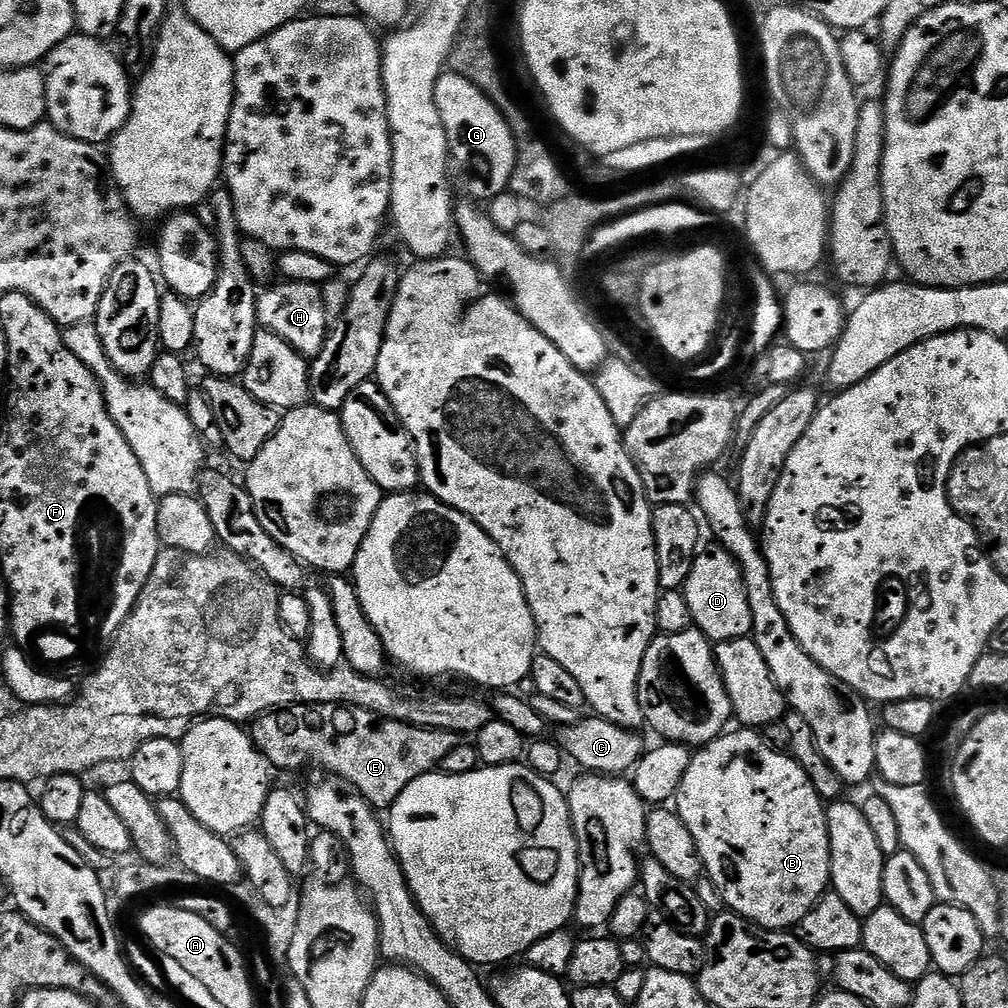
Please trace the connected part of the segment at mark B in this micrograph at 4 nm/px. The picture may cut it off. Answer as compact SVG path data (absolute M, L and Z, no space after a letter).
M725 731L693 755L690 770L676 791L674 808L686 822L686 830L694 834L707 879L718 886L725 905L757 928L792 930L832 883L826 804L791 755L775 752L759 731L732 731Z

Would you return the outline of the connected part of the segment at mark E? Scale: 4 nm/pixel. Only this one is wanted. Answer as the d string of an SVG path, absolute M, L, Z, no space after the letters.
M294 704L290 710L273 710L256 717L250 724L250 735L257 750L267 758L273 769L304 768L307 764L317 764L329 768L333 777L352 785L373 809L391 809L392 804L418 778L428 772L435 772L446 758L462 742L462 737L450 730L434 730L382 718L370 710L362 710L349 704Z

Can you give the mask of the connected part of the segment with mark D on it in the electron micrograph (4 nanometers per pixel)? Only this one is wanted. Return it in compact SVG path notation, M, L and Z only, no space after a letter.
M719 546L711 547L705 547L696 553L690 578L686 578L682 589L686 606L690 606L693 625L713 642L751 637L750 598L746 598L742 570L726 549Z

